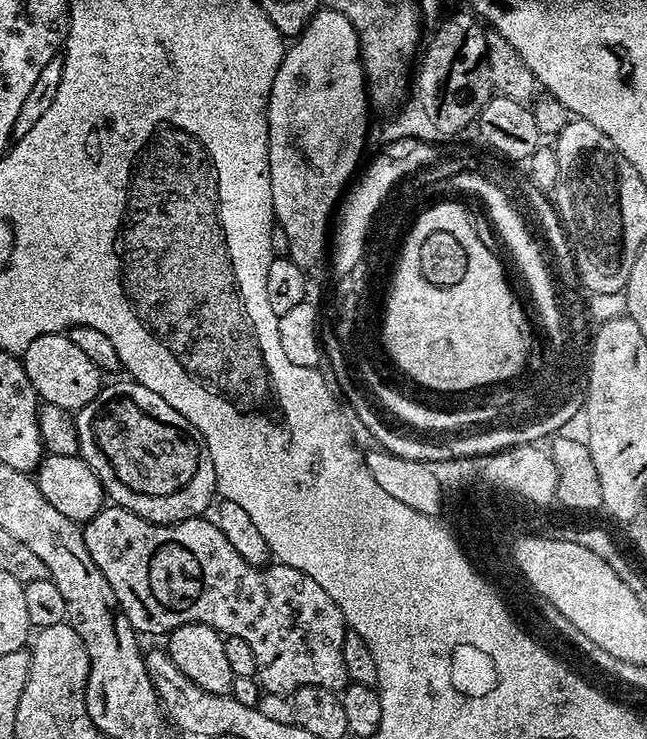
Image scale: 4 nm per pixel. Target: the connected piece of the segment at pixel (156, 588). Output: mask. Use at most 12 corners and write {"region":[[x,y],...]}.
{"region":[[105,506],[84,545],[152,636],[205,624],[269,696],[348,687],[344,615],[208,518]]}

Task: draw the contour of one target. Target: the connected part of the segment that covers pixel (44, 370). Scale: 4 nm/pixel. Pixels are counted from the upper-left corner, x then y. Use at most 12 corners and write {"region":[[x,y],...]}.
{"region":[[67,334],[34,338],[26,378],[45,404],[79,410],[102,387],[100,368]]}

